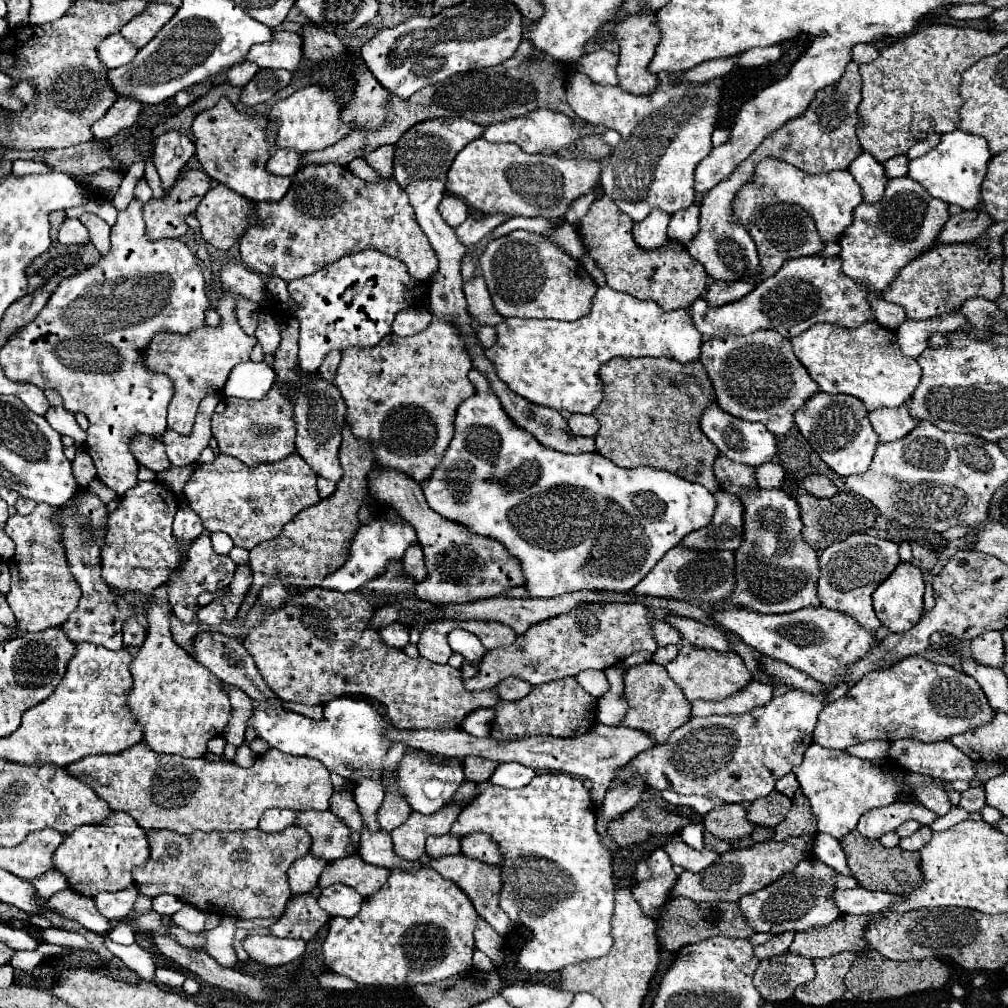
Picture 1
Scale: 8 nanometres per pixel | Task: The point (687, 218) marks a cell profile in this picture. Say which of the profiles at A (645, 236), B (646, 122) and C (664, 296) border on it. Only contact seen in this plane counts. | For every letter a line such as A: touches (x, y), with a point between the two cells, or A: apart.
A: touches (667, 227)
B: touches (683, 209)
C: touches (677, 242)

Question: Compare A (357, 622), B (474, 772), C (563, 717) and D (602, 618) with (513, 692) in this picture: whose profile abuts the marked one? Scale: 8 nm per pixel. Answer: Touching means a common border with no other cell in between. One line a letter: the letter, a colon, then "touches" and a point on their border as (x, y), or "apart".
A: touches (497, 694)
B: apart
C: touches (518, 700)
D: touches (517, 677)

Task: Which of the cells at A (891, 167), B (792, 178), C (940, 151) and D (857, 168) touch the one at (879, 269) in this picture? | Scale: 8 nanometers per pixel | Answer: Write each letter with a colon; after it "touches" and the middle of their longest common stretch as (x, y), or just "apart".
A: touches (897, 177)
B: touches (850, 223)
C: touches (927, 190)
D: touches (880, 199)

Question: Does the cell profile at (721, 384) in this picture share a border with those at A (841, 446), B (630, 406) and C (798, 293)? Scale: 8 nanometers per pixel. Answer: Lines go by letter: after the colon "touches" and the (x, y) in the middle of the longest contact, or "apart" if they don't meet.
A: touches (802, 406)
B: touches (709, 377)
C: touches (750, 333)

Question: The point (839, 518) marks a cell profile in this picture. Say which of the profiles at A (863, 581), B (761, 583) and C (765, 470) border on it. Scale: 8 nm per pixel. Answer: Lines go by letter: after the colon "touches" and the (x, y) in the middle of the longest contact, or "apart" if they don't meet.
A: touches (842, 540)
B: touches (802, 528)
C: apart

